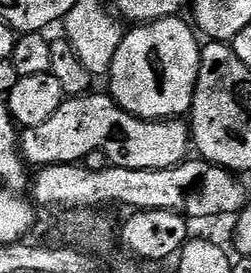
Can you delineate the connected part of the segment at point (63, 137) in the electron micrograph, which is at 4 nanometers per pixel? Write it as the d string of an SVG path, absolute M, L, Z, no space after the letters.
M109 94L103 96L72 96L62 101L60 110L35 128L25 129L20 136L20 151L22 159L27 165L35 169L47 168L53 164L76 164L85 161L85 156L94 156L99 152L107 156L109 163L115 168L127 168L128 170L164 170L177 164L181 164L192 152L192 133L189 123L185 119L172 120L145 120L139 116L133 116L125 112Z

